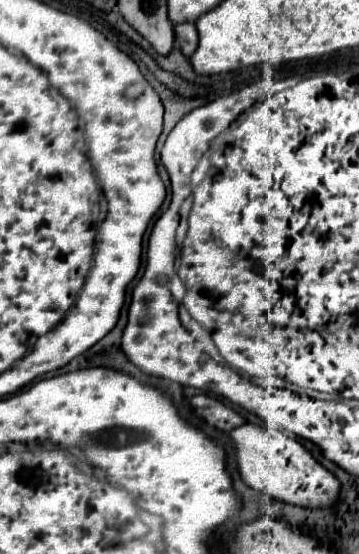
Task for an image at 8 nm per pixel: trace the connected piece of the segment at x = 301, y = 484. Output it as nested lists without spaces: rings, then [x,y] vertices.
[[[242,424],[230,430],[228,438],[236,450],[236,468],[246,486],[270,494],[276,500],[306,508],[330,506],[330,502],[338,498],[338,480],[322,468],[300,442],[292,438],[272,438],[264,426],[256,424]]]

